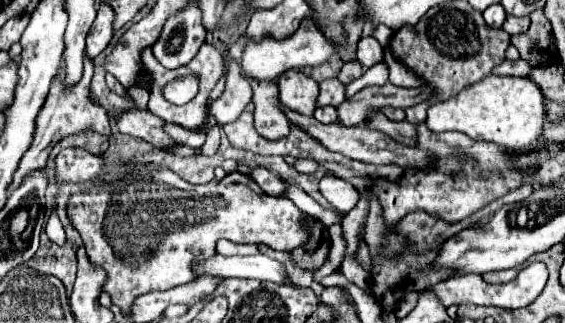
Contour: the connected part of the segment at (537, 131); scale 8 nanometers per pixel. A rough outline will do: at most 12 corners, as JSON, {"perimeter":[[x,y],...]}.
{"perimeter":[[488,75],[430,105],[430,131],[520,149],[542,135],[544,95]]}

